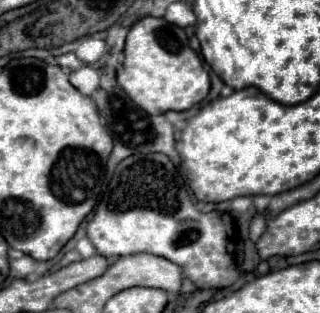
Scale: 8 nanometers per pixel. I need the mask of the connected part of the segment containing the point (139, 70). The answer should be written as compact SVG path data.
M146 16L138 20L124 48L124 68L118 74L118 84L148 114L164 114L168 110L188 110L202 102L210 90L208 72L202 68L198 54L190 48L186 32L180 26L168 24L164 18Z

